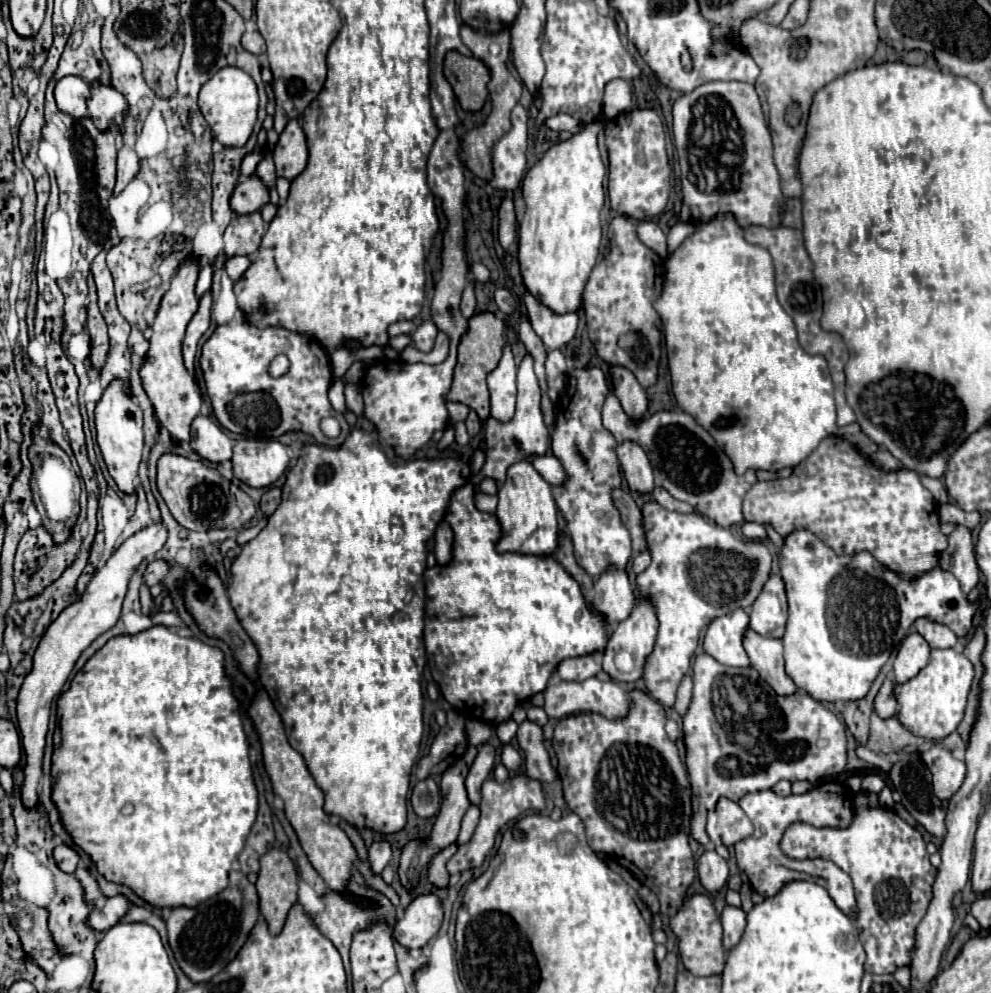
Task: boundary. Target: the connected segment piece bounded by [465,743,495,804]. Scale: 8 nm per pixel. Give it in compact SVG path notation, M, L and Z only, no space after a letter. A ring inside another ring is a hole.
M485 743L479 748L479 754L465 780L465 788L467 788L471 804L481 802L481 784L489 778L489 774L493 772L493 766L495 766L495 750L491 744Z

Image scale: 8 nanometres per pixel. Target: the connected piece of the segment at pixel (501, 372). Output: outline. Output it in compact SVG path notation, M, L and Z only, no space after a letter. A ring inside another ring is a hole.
M505 342L501 362L487 376L487 386L491 394L491 416L501 422L511 420L515 414L515 394L517 394L515 372L517 372L517 366L513 362L511 344Z

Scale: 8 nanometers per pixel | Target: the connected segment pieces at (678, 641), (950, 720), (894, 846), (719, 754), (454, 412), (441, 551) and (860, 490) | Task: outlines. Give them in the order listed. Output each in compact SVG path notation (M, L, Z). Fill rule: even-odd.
M655 500L643 506L643 528L647 536L647 548L651 552L651 564L637 576L637 588L641 598L653 604L659 620L655 648L647 656L643 680L649 694L657 702L661 702L663 706L673 706L677 686L689 672L691 656L697 648L701 630L721 614L737 608L751 608L753 600L761 594L761 588L765 584L765 572L759 572L761 568L771 568L771 554L763 542L743 542L735 538L727 528L707 522L701 514L685 516L679 512L669 512ZM723 552L741 554L745 560L755 564L749 588L739 598L735 596L735 582L727 580L729 574L723 566L723 560L727 560L727 556L723 556Z
M957 648L947 650L931 650L929 664L911 680L897 684L893 688L899 710L899 722L915 736L923 736L929 740L941 740L949 736L957 724L963 720L963 712L967 706L967 694L973 682L973 664L965 658L965 654Z
M859 792L855 796L855 818L845 830L829 830L829 828L813 828L809 824L791 824L781 842L783 852L789 858L827 858L833 860L839 868L843 868L855 888L857 900L857 930L859 940L867 952L865 972L873 974L893 974L901 966L911 964L911 952L915 946L915 930L923 920L927 906L933 898L933 884L937 876L937 868L929 862L929 854L925 850L925 840L919 830L901 820L893 810L887 808L869 808L867 796Z
M705 652L697 654L693 664L693 700L683 716L683 742L686 748L685 764L693 792L691 836L701 844L709 842L709 836L705 834L707 808L714 808L721 796L739 800L745 794L769 790L779 780L807 780L817 784L823 778L841 774L847 762L845 726L821 702L801 692L779 696L773 692L773 688L769 688L769 684L765 684L765 680L761 680L755 668L729 668Z
M447 402L447 410L449 410L449 416L451 416L451 422L463 422L471 408L461 404L461 402Z
M443 520L435 530L435 558L439 564L447 564L451 560L451 546L453 546L453 532L449 524Z
M829 436L789 478L757 482L745 496L747 522L773 526L781 536L805 528L835 554L871 552L885 568L901 578L917 578L937 566L947 538L939 530L937 504L917 474L887 474L853 448L845 438Z

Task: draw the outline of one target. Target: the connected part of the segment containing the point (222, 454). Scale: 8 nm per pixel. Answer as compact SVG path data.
M197 416L191 424L191 448L209 462L231 460L233 440L209 418Z

